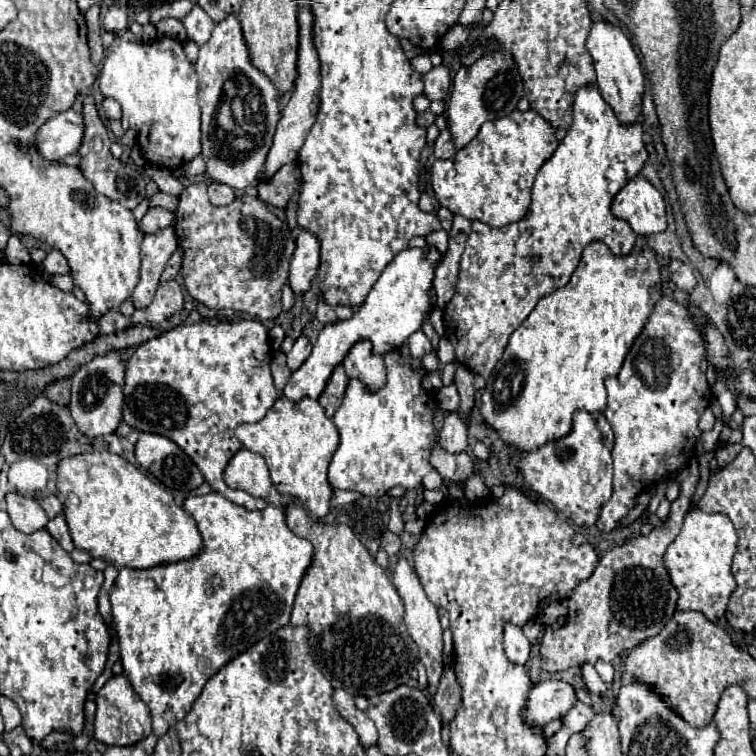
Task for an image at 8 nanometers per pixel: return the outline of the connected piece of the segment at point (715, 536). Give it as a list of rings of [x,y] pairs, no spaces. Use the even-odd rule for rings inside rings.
[[[698,508],[686,514],[680,534],[668,546],[664,556],[664,564],[670,572],[672,584],[680,594],[680,610],[702,612],[710,622],[716,622],[726,614],[728,598],[736,590],[736,580],[730,572],[736,548],[738,536],[734,524],[726,514],[704,514]]]

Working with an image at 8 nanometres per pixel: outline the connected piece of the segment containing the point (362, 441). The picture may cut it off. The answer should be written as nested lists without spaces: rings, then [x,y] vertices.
[[[406,346],[384,356],[388,382],[378,392],[370,392],[360,380],[352,380],[342,404],[332,416],[340,434],[340,446],[328,468],[328,482],[338,490],[354,490],[364,496],[382,496],[394,486],[416,488],[432,470],[430,450],[434,446],[432,410],[436,400],[422,388],[424,368],[412,360]]]

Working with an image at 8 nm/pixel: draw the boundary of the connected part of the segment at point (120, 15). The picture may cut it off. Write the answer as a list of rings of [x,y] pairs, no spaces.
[[[110,6],[104,20],[102,20],[102,28],[106,32],[112,32],[112,34],[118,34],[120,30],[128,28],[128,18],[126,14],[118,8],[118,6]]]

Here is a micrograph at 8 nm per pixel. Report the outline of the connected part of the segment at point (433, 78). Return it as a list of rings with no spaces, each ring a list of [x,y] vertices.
[[[436,66],[424,74],[424,94],[428,100],[444,100],[450,90],[450,72],[446,66]]]

